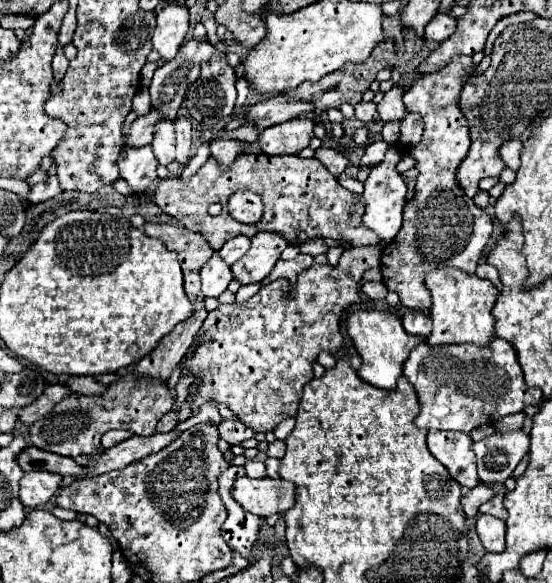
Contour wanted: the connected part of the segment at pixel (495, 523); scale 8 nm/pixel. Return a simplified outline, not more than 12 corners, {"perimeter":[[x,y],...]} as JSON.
{"perimeter":[[478,515],[476,531],[490,553],[504,551],[506,523]]}

